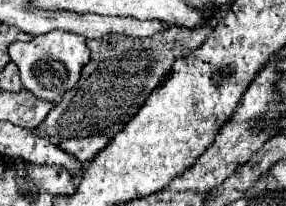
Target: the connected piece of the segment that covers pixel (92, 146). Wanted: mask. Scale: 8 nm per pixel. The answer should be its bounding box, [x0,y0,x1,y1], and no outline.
[60,135,110,161]

